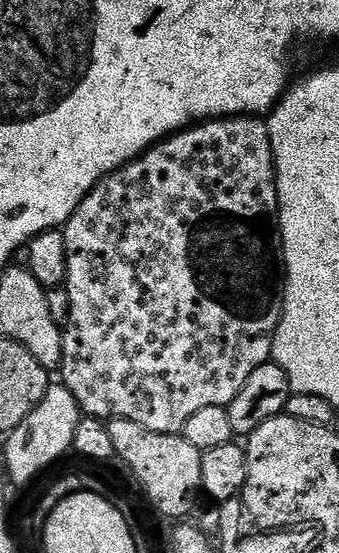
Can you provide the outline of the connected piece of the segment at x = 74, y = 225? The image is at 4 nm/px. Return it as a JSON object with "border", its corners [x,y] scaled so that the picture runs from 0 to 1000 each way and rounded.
{"border":[[[749,208],[646,212],[566,226],[534,241],[469,255],[398,291],[324,313],[280,335],[271,347],[224,374],[189,409],[201,454],[201,497],[189,517],[206,542],[206,575],[183,606],[180,694],[224,722],[230,738],[260,754],[378,758],[437,779],[534,785],[543,765],[599,736],[676,736],[708,714],[732,678],[788,658],[808,637],[808,602],[832,575],[838,542],[838,474],[832,416],[820,403],[820,324],[796,230]]]}

